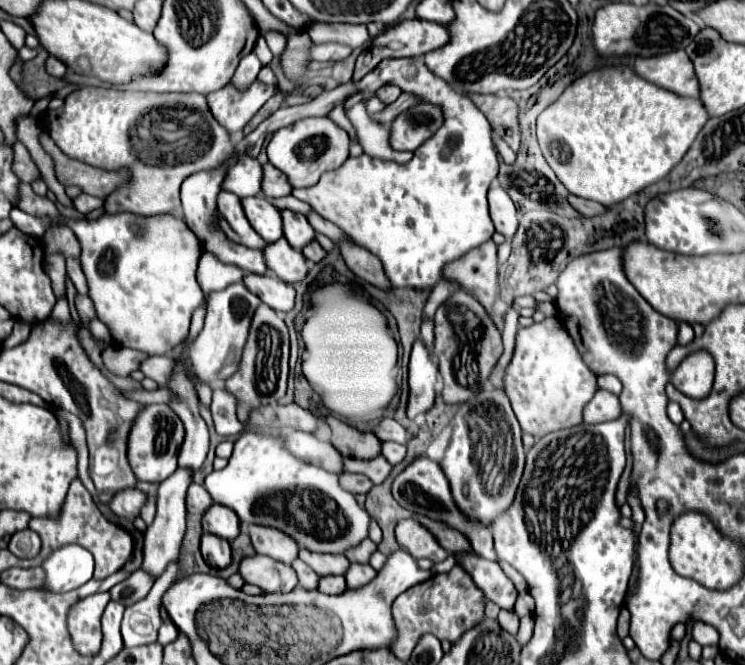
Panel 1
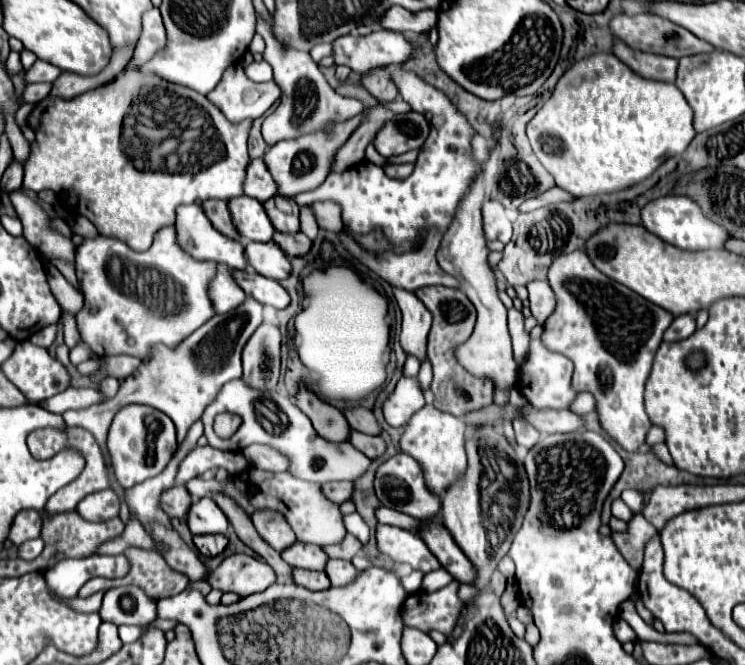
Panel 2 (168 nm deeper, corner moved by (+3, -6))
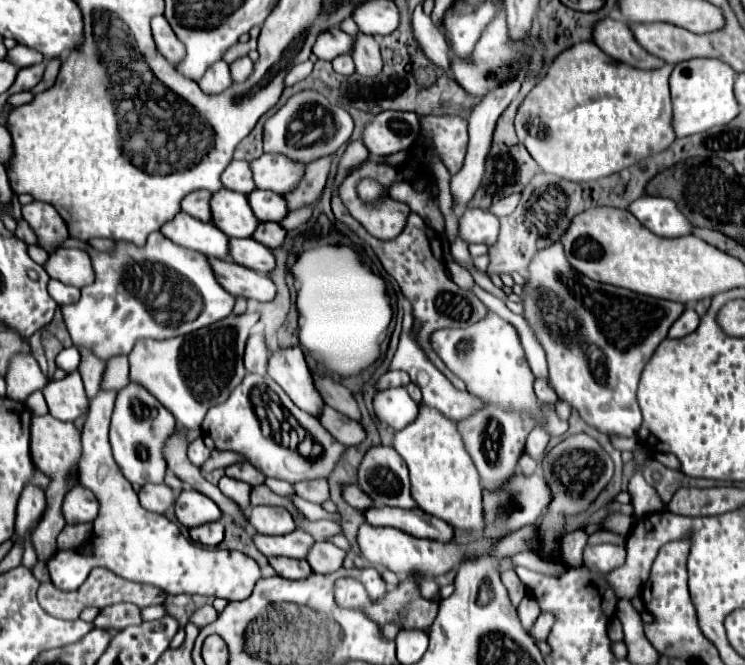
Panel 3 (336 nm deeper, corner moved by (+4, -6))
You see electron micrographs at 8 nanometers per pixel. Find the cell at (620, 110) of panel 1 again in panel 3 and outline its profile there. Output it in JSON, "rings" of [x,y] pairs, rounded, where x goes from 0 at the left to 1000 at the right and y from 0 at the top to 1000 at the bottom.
{"rings":[[[796,63],[756,75],[697,156],[691,198],[734,259],[769,274],[826,262],[858,238],[893,226],[903,211],[898,114],[903,99],[860,105],[826,93]]]}

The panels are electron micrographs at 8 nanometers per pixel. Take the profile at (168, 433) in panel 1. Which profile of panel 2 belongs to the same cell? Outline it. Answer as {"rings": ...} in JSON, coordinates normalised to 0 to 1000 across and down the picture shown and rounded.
{"rings":[[[166,611],[150,632],[145,650],[145,680],[153,701],[156,722],[164,734],[188,728],[199,719],[212,716],[236,683],[236,644],[228,629],[201,611]]]}

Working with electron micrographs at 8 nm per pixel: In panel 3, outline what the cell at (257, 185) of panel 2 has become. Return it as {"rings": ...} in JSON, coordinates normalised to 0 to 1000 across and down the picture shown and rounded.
{"rings":[[[310,241],[302,259],[297,262],[297,274],[299,274],[299,283],[315,286],[323,292],[334,292],[334,286],[342,286],[334,244],[326,244],[326,241]]]}

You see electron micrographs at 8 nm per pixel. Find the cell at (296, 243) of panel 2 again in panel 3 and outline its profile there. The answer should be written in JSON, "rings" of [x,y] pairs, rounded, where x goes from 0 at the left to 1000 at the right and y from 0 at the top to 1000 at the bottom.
{"rings":[[[348,334],[348,340],[342,343],[337,358],[366,376],[366,373],[374,373],[380,367],[383,346],[372,334]]]}

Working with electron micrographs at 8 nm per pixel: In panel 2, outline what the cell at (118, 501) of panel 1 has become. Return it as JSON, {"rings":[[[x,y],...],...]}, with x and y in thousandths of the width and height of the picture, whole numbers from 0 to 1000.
{"rings":[[[137,737],[129,743],[121,743],[118,749],[113,749],[113,755],[107,755],[107,761],[102,761],[102,767],[107,767],[107,773],[113,773],[113,779],[123,782],[123,785],[140,785],[148,779],[156,779],[161,770],[161,749],[153,737]]]}

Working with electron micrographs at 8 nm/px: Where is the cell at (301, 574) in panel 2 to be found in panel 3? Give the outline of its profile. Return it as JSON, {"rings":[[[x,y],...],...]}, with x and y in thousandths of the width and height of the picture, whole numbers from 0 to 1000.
{"rings":[[[364,839],[361,848],[366,851],[366,857],[374,866],[391,869],[391,872],[412,869],[412,863],[417,863],[415,848],[409,842],[401,842],[401,839]]]}

